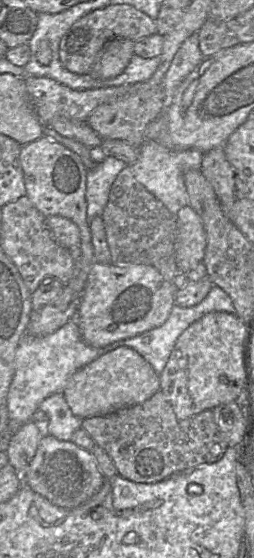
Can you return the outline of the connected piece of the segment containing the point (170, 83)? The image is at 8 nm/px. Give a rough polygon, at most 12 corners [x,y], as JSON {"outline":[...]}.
{"outline":[[198,35],[180,46],[163,77],[164,110],[203,58]]}

